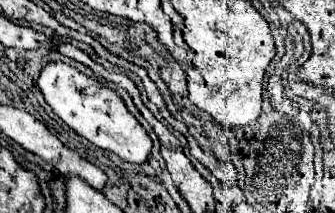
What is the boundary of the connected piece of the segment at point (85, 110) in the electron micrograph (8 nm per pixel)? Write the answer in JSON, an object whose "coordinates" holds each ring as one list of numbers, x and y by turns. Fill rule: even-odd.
{"coordinates":[[48,63,38,77,38,87,52,111,80,137,88,139,96,147,116,153,130,163,144,163,148,159,152,141,142,125,128,113,124,101,116,95,116,91,104,87,92,77,86,77,66,63]]}

